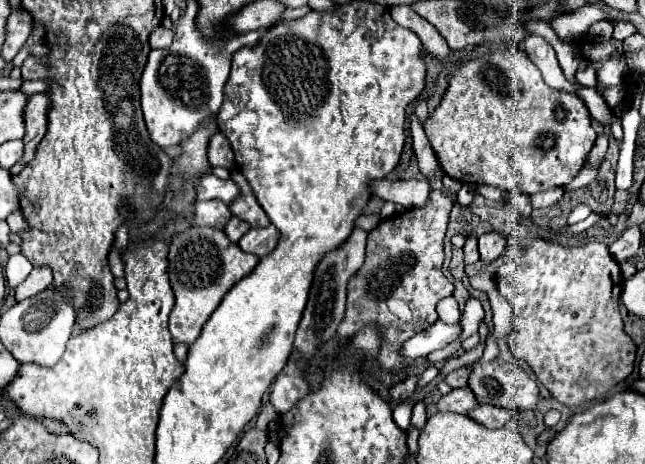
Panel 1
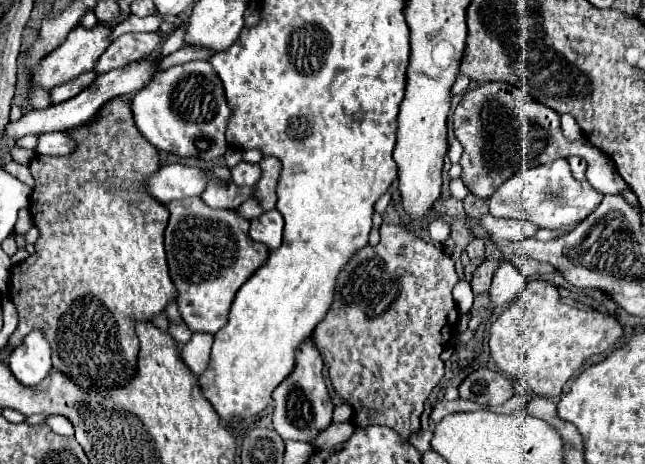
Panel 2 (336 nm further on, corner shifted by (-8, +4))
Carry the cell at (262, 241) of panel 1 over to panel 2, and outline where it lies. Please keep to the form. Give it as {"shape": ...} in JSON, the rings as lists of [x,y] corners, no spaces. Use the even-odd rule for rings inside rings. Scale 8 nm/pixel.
{"shape":[[[278,210],[264,212],[262,216],[250,220],[250,238],[274,250],[282,242],[282,226],[284,226],[284,220]]]}

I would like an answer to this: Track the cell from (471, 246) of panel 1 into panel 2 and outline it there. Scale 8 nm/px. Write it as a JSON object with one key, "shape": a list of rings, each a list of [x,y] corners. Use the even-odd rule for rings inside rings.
{"shape":[[[554,160],[536,168],[514,174],[490,198],[490,214],[496,218],[518,218],[540,228],[560,228],[586,218],[602,202],[604,194],[594,190],[588,182],[578,182],[570,174],[568,160]]]}

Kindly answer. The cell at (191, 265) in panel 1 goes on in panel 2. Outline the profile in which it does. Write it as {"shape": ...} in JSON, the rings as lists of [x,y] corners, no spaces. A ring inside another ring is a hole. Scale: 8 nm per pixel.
{"shape":[[[198,198],[174,200],[166,206],[170,220],[164,232],[164,244],[180,316],[192,332],[216,334],[228,320],[230,304],[238,288],[266,262],[268,248],[250,240],[250,222],[234,210],[214,210]]]}

